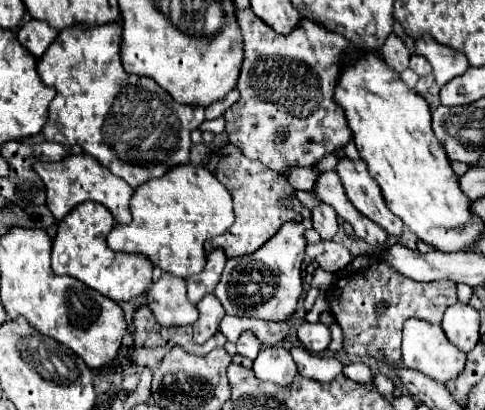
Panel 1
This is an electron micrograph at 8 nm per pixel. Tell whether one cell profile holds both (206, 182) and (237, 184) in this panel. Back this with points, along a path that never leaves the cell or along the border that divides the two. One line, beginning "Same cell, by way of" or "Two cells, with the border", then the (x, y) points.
Two cells, with the border (213, 238), (228, 231), (229, 227), (233, 225), (234, 201), (229, 190), (221, 182), (218, 182), (217, 176), (213, 175), (207, 166)

